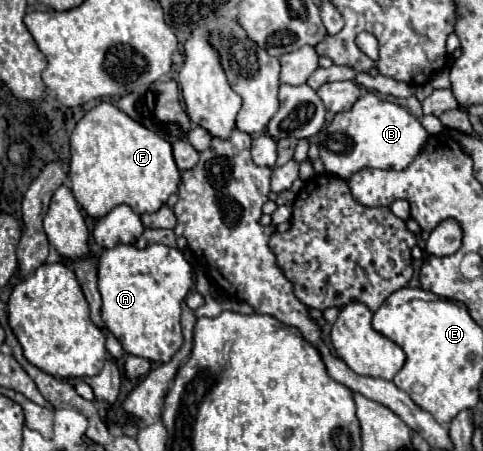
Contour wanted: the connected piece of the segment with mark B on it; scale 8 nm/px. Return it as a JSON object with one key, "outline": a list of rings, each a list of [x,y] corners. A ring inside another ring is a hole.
{"outline":[[[366,92],[348,112],[340,112],[334,120],[320,130],[318,146],[320,160],[328,174],[348,180],[354,172],[362,168],[390,168],[404,170],[408,168],[418,152],[422,152],[430,134],[422,124],[402,106],[384,100],[374,92]]]}

